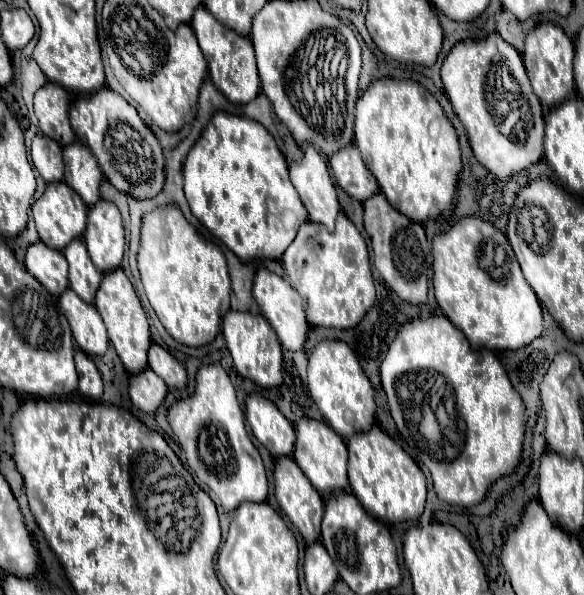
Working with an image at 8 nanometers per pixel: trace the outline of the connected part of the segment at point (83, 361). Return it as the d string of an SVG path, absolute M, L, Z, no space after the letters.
M79 347L75 349L75 365L79 371L79 391L91 399L91 401L99 401L103 395L103 381L101 375L93 363L93 359L81 351Z

